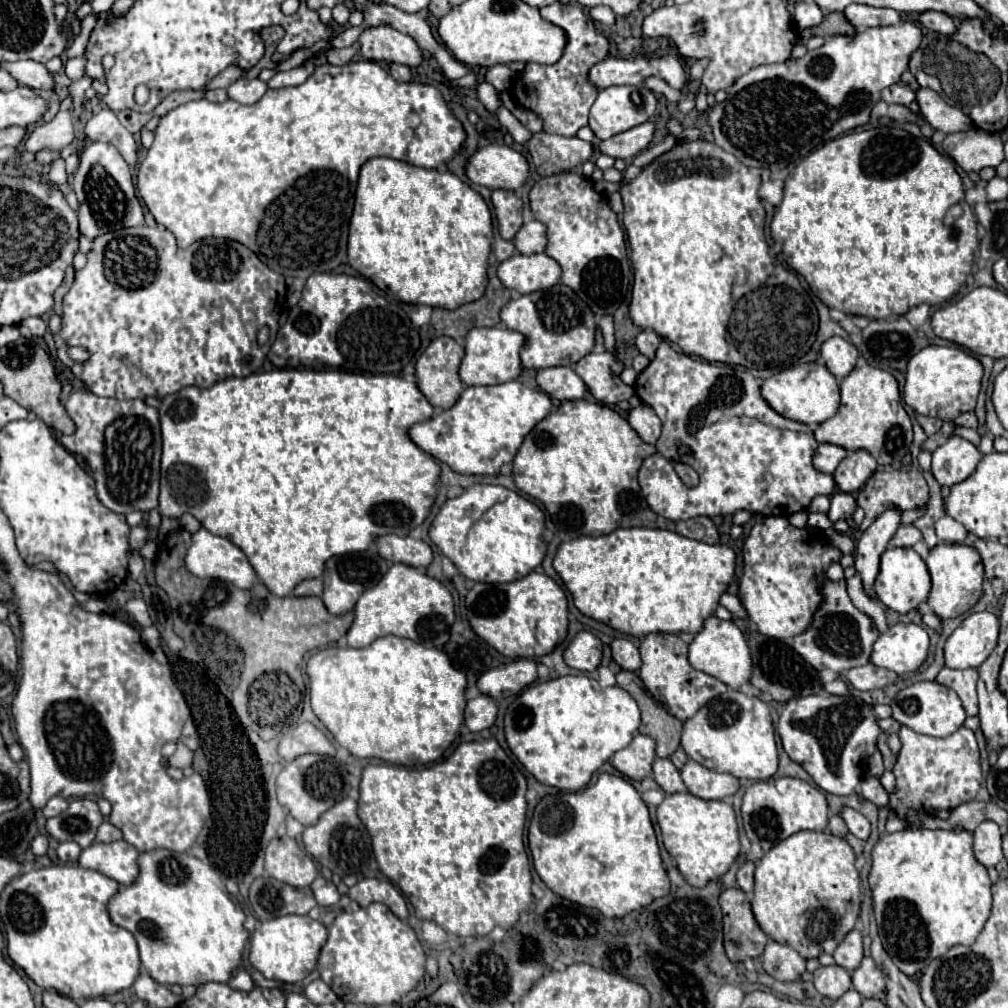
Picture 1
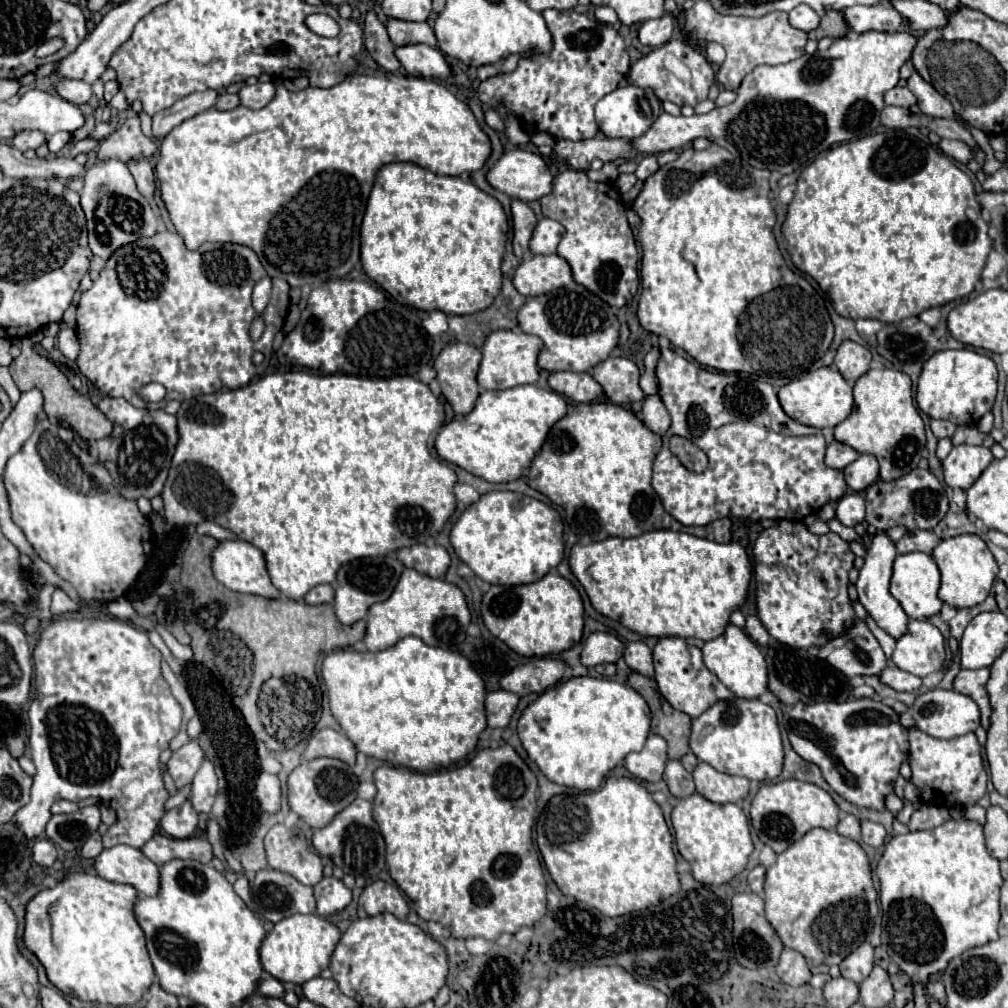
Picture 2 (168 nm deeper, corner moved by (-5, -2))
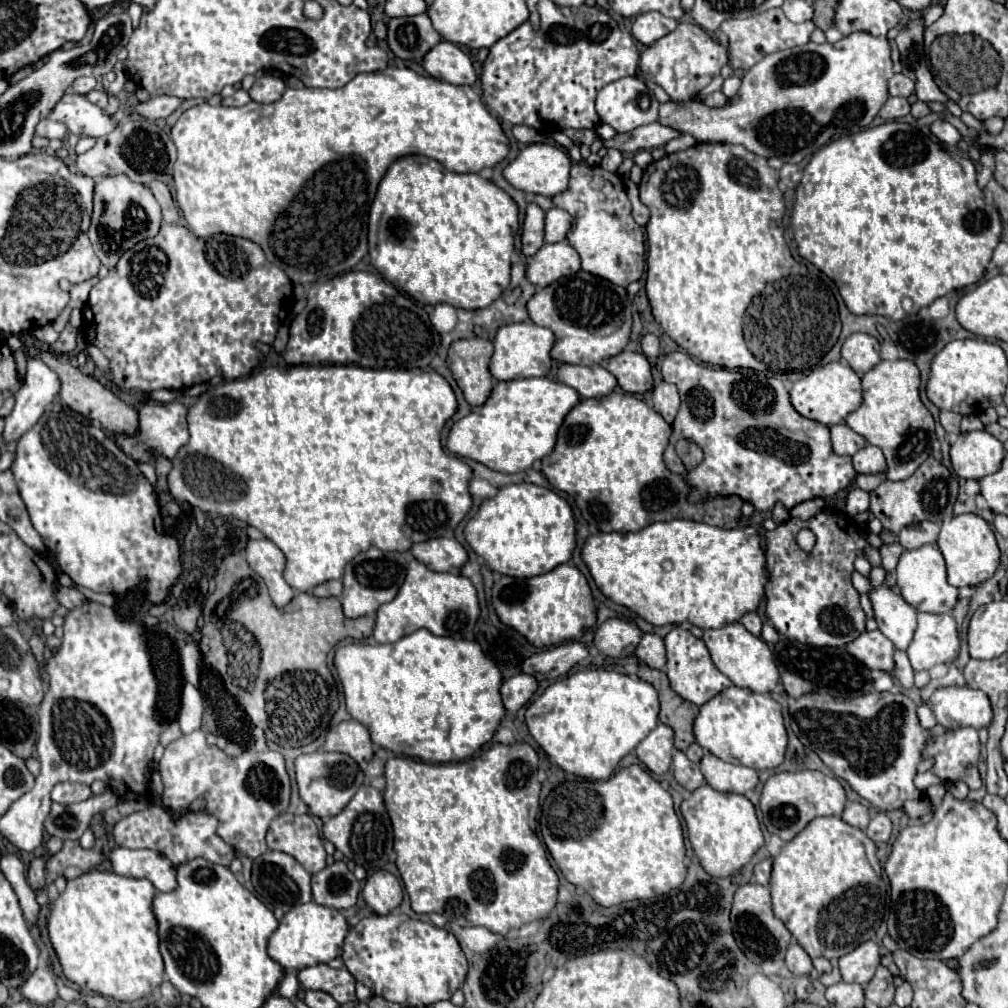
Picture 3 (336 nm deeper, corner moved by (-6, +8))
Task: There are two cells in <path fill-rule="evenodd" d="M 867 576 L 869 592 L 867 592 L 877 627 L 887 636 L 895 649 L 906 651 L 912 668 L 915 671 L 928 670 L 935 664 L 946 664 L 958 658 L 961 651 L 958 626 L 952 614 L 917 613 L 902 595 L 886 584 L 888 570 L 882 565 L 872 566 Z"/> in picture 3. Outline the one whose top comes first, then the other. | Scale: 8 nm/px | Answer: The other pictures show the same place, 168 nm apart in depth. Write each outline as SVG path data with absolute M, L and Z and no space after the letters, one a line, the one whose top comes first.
M882 565L872 566L867 576L867 592L877 627L887 636L895 649L906 651L917 627L917 611L902 595L886 584L888 570Z
M917 613L917 627L906 654L915 671L928 670L935 664L946 664L958 658L961 651L958 626L952 614Z

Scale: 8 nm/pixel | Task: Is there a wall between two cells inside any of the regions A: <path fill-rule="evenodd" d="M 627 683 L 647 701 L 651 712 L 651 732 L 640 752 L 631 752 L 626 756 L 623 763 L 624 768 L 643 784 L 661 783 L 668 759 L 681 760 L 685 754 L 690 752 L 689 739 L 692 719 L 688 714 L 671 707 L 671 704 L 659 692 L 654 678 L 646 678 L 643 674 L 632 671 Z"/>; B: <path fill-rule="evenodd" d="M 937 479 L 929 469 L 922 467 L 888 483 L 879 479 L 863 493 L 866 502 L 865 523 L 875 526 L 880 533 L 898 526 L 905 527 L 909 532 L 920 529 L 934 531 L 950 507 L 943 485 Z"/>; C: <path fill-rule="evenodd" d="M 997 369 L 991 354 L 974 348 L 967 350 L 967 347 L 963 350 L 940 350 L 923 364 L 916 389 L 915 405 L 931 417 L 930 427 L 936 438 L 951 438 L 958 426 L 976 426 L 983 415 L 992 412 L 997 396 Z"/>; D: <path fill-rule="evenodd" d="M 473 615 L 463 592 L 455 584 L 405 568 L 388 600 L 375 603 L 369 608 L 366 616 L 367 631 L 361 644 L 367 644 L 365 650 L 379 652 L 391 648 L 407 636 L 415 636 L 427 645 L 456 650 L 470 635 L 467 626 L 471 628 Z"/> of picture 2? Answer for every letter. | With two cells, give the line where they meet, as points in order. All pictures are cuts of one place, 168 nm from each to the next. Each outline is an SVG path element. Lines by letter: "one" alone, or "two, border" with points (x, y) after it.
A: two, border (651, 732), (657, 733), (666, 742), (668, 758)
B: one
C: two, border (931, 419), (948, 419), (957, 426)
D: one

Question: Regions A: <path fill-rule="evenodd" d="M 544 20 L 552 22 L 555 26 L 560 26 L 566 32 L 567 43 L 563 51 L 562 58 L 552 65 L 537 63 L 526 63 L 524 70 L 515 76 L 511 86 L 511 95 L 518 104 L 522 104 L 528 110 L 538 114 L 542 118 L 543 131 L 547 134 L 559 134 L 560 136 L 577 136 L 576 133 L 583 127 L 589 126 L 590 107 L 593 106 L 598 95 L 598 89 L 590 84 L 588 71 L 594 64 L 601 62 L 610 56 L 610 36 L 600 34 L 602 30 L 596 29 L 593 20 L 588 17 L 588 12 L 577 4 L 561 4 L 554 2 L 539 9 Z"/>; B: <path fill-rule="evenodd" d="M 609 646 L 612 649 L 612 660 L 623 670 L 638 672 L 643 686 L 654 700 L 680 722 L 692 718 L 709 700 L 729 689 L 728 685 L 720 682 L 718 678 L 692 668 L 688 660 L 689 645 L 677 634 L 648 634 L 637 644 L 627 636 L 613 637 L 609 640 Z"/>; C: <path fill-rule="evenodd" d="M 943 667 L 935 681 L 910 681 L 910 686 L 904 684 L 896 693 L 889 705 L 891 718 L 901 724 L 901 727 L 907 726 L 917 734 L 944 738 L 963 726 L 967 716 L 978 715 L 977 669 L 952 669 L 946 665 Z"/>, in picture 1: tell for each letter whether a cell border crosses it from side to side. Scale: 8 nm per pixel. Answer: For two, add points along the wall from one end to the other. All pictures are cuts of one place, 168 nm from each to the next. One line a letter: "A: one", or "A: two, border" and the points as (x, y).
A: one
B: two, border (637, 643), (640, 656), (638, 671)
C: two, border (935, 681), (949, 687), (957, 695), (967, 715)

